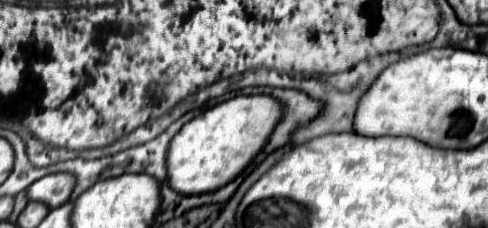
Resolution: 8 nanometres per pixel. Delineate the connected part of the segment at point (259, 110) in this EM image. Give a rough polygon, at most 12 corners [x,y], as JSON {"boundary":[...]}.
{"boundary":[[235,96],[167,150],[185,196],[231,182],[265,146],[281,108]]}

